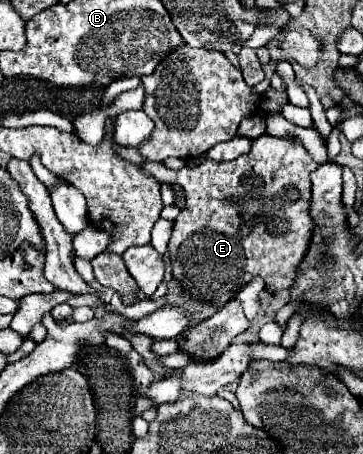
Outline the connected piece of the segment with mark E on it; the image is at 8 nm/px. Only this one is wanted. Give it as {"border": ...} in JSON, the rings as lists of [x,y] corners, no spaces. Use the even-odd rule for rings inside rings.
{"border":[[[262,134],[252,142],[248,154],[230,162],[214,162],[206,158],[198,166],[184,166],[179,170],[166,168],[158,162],[144,162],[142,168],[152,174],[160,184],[180,184],[184,188],[186,206],[174,222],[168,250],[172,256],[172,274],[182,282],[182,288],[198,300],[226,304],[234,294],[248,284],[254,276],[264,278],[265,287],[276,294],[294,284],[298,262],[306,256],[306,246],[312,238],[314,220],[310,218],[310,172],[320,166],[296,138],[280,138]],[[280,206],[284,212],[280,226],[270,226],[268,210]]]}

